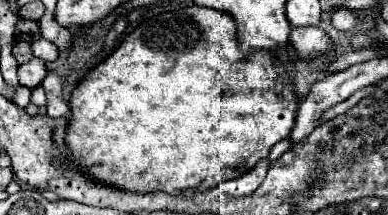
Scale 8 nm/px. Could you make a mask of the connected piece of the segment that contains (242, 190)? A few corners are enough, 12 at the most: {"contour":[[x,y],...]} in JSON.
{"contour":[[269,161],[221,185],[229,197],[253,193],[265,179]]}

